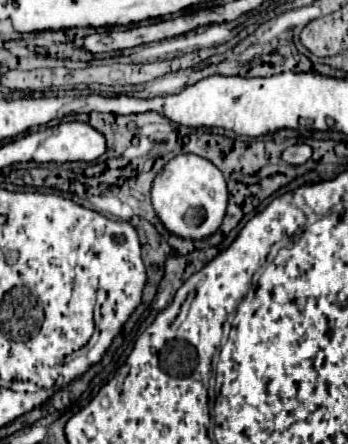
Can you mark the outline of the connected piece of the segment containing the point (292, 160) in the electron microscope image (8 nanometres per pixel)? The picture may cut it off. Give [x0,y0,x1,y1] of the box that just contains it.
[282,143,312,165]

